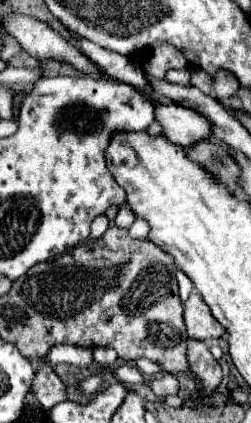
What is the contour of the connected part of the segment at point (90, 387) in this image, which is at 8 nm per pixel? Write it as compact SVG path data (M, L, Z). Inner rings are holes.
M96 373L96 375L90 375L88 379L84 379L82 383L80 383L80 389L82 389L82 393L84 395L92 395L92 393L96 393L96 389L100 387L100 375Z

